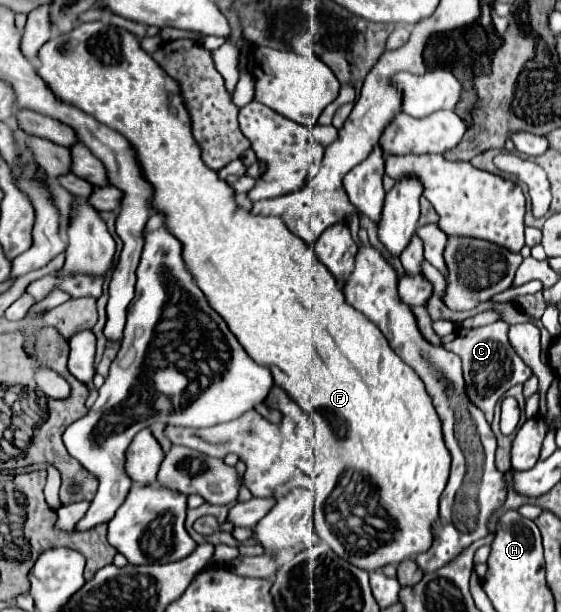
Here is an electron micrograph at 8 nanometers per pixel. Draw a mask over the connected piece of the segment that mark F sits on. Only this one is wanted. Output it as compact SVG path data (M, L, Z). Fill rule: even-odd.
M105 21L81 23L71 33L53 37L39 49L37 75L47 83L47 87L53 91L53 95L59 101L69 103L69 105L81 109L83 113L95 117L99 123L115 129L117 133L121 133L131 143L131 147L135 149L135 157L139 161L139 169L141 169L145 181L151 181L151 187L153 187L151 207L153 207L153 211L163 213L163 217L167 221L165 223L167 231L173 233L173 237L179 239L179 243L183 247L185 265L187 265L189 273L193 275L193 279L197 281L199 289L205 293L209 305L225 319L231 333L237 337L237 341L247 351L247 355L251 359L255 359L259 365L267 367L273 375L275 385L285 389L291 395L291 399L295 399L295 403L307 413L309 421L315 427L315 477L313 477L313 481L315 481L315 531L317 531L317 535L339 557L343 557L345 561L351 561L351 565L361 567L365 571L379 569L387 563L399 565L399 561L415 559L419 553L427 551L431 547L431 541L433 541L431 523L439 517L439 497L441 497L441 493L447 485L451 457L447 453L447 447L443 445L441 425L439 425L439 417L433 409L431 397L427 395L425 385L417 377L417 373L411 367L407 367L399 359L399 355L393 353L393 349L389 347L383 333L363 313L359 313L357 309L353 309L345 301L345 295L343 295L339 283L335 281L331 271L323 263L319 263L313 247L309 247L301 237L295 237L285 227L281 217L265 217L265 215L255 217L251 211L245 211L243 207L239 207L235 203L233 187L227 181L219 179L217 171L209 169L201 159L201 149L199 149L199 145L197 145L197 141L191 133L191 117L187 113L187 107L185 107L179 85L153 61L153 57L149 53L145 53L141 49L139 39L133 33L129 33L127 29L109 25Z

